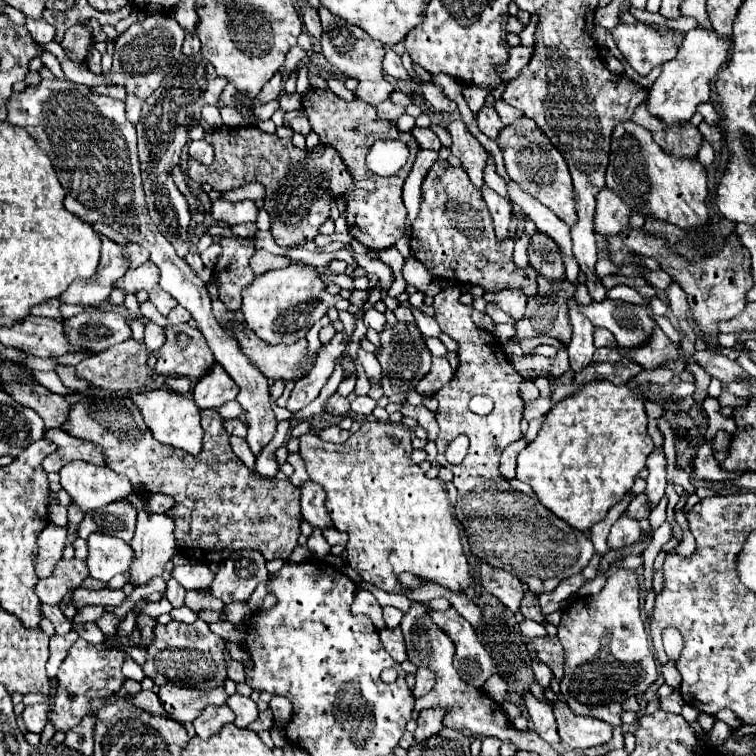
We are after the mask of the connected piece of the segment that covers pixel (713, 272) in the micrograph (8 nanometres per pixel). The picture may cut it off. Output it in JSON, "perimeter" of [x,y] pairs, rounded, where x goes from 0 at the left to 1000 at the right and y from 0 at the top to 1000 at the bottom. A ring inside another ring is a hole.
{"perimeter":[[[848,303],[824,306],[821,316],[843,337],[861,340],[861,335],[869,335],[869,345],[874,348],[874,356],[882,358],[890,366],[890,372],[896,372],[901,377],[901,382],[909,388],[917,425],[927,435],[927,440],[935,451],[935,464],[948,464],[954,459],[948,451],[948,443],[951,443],[948,427],[962,422],[962,414],[967,414],[967,419],[972,419],[972,414],[976,417],[978,411],[983,411],[985,390],[999,377],[993,369],[993,337],[991,337],[991,329],[980,324],[978,313],[964,311],[959,324],[943,340],[933,340],[922,348],[909,348],[903,340],[880,329],[877,316],[872,316],[866,311],[856,311]]]}

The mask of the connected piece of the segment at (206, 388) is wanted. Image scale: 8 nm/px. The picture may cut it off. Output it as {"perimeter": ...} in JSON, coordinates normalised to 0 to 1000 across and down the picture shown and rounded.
{"perimeter":[[[284,480],[282,488],[276,488],[258,509],[255,528],[266,541],[287,541],[300,530],[308,530],[313,525],[316,512],[298,496],[298,488]]]}

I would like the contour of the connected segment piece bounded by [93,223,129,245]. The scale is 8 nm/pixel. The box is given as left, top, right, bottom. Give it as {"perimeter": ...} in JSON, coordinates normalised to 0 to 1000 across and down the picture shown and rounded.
{"perimeter":[[[128,295],[128,298],[123,298],[126,300],[126,306],[128,308],[136,308],[136,311],[142,311],[142,313],[147,313],[149,319],[155,319],[157,324],[165,324],[165,321],[171,321],[157,306],[152,306],[152,303],[147,303],[147,300],[142,300],[142,298],[134,298],[134,295]]]}

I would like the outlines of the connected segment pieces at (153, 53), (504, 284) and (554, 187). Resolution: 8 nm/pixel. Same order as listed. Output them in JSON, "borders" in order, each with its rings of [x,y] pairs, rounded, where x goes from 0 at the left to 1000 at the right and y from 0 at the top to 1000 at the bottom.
{"borders":[[[[184,17],[181,30],[176,30],[165,44],[157,46],[149,65],[149,91],[144,97],[120,99],[110,83],[91,81],[79,57],[67,54],[54,60],[77,78],[91,107],[107,112],[136,112],[136,110],[160,110],[168,115],[168,123],[179,123],[184,131],[194,131],[218,104],[218,99],[231,89],[239,75],[239,60],[245,54],[245,41],[239,33],[221,17]]],[[[578,210],[573,216],[573,221],[567,224],[565,234],[560,237],[557,279],[544,298],[546,340],[552,345],[557,345],[573,366],[583,366],[599,377],[634,377],[642,386],[648,388],[660,388],[663,382],[689,382],[697,393],[708,393],[710,390],[710,374],[708,374],[710,358],[705,353],[689,356],[679,348],[679,343],[676,343],[679,324],[681,324],[679,316],[665,319],[665,321],[657,319],[647,276],[644,276],[636,255],[631,255],[631,250],[620,239],[618,229],[610,221],[597,221],[591,213]]],[[[689,155],[679,165],[668,168],[657,184],[657,192],[665,200],[671,231],[700,258],[726,274],[739,290],[745,290],[753,300],[763,292],[761,263],[758,263],[758,242],[753,237],[753,224],[747,221],[745,205],[726,189],[726,184],[713,173],[705,157]]]]}

